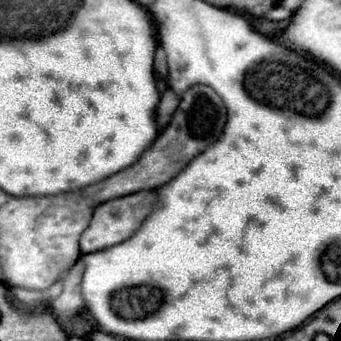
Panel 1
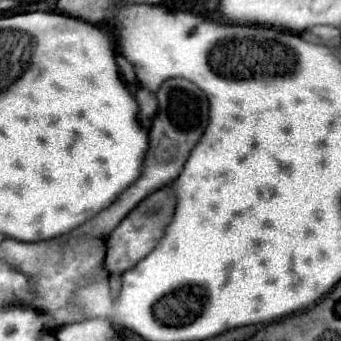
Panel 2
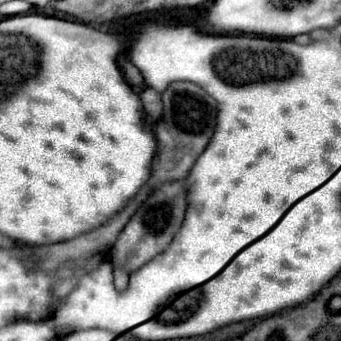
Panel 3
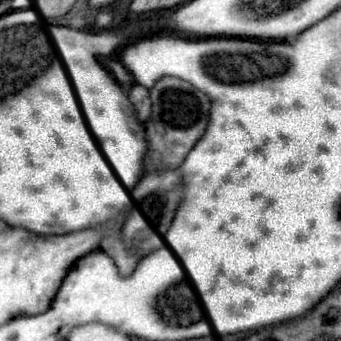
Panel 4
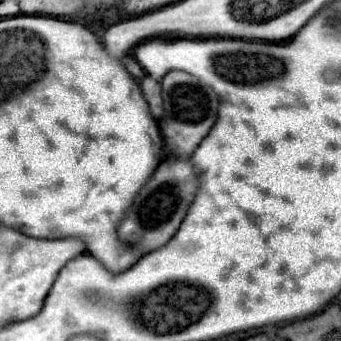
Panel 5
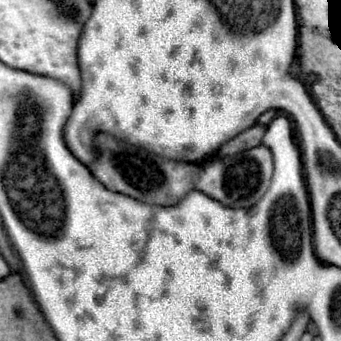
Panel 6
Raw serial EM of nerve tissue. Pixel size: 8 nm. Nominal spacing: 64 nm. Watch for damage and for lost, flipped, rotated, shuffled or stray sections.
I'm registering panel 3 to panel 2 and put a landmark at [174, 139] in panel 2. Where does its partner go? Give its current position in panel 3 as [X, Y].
[179, 144]

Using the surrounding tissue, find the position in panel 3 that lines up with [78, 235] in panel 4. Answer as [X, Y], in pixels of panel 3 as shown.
[75, 244]

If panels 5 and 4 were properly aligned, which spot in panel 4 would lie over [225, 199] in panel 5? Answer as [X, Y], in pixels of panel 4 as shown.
[216, 203]

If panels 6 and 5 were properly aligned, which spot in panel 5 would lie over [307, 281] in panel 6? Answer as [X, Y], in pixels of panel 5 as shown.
[306, 58]

